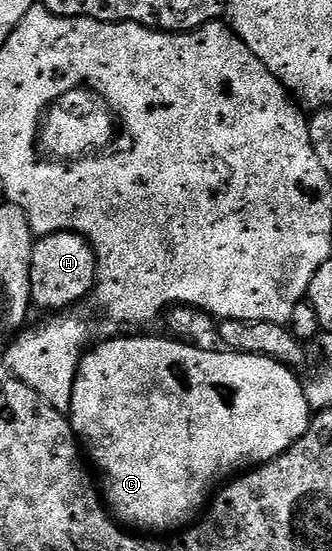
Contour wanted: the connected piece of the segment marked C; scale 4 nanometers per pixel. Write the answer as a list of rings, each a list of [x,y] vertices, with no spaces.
[[[166,336],[167,338],[123,337],[108,337],[100,341],[103,342],[100,346],[92,345],[84,353],[79,362],[79,371],[75,374],[69,417],[76,435],[82,441],[83,438],[87,441],[86,457],[88,459],[91,457],[95,461],[96,468],[103,473],[101,494],[105,499],[105,505],[124,527],[136,526],[139,529],[136,531],[139,532],[167,530],[170,526],[186,527],[210,503],[220,484],[226,483],[228,479],[240,472],[262,466],[265,462],[272,462],[275,458],[282,456],[298,438],[305,436],[313,413],[309,404],[306,403],[304,383],[301,380],[299,382],[298,376],[295,375],[298,373],[292,367],[283,366],[277,360],[260,354],[238,354],[232,350],[202,350],[171,336]]]

